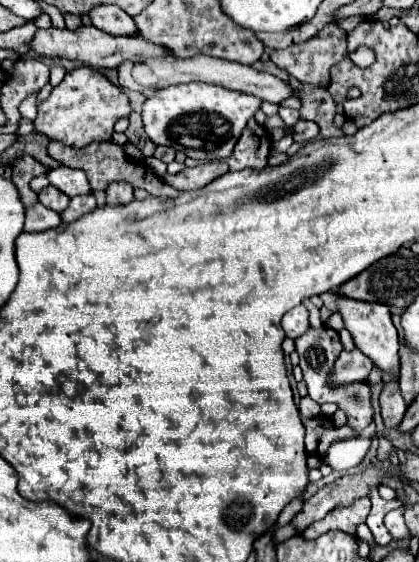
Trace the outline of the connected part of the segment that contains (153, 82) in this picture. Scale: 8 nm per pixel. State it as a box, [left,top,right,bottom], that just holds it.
[118,54,296,104]

